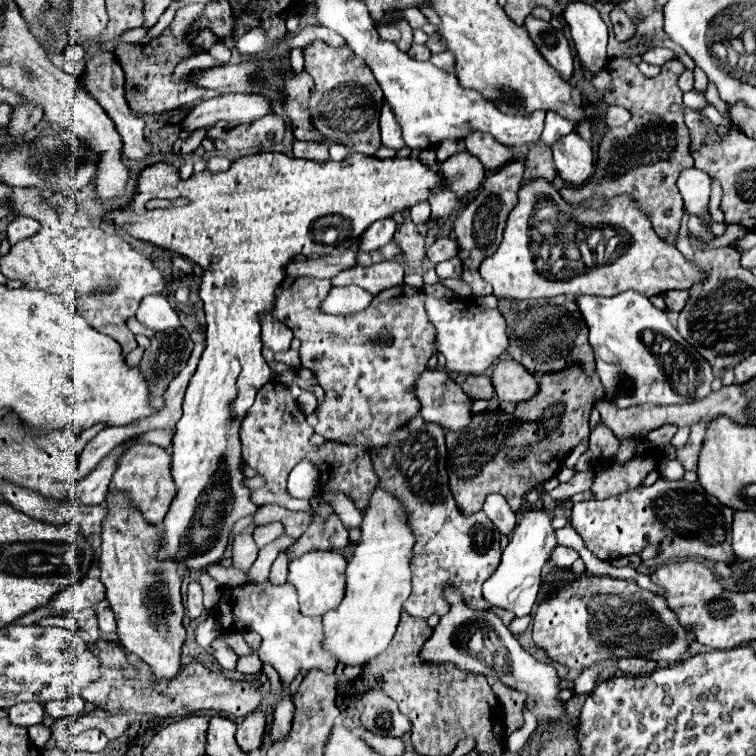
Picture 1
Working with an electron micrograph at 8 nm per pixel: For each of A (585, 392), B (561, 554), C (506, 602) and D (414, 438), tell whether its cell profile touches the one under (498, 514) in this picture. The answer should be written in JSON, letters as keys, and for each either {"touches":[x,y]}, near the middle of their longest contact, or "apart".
{"A":{"touches":[504,499]},"B":"apart","C":{"touches":[515,525]},"D":{"touches":[491,521]}}

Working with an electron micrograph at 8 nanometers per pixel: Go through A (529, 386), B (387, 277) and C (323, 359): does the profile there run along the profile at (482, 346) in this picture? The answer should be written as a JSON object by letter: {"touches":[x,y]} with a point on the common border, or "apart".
{"A":{"touches":[496,360]},"B":"apart","C":{"touches":[431,323]}}

